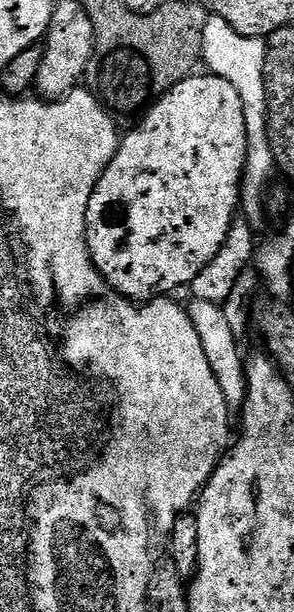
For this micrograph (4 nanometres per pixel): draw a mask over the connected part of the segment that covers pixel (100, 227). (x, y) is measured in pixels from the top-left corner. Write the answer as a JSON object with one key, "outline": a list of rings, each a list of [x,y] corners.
{"outline":[[[199,72],[190,78],[181,80],[171,90],[166,90],[142,115],[142,118],[143,123],[136,130],[122,135],[119,150],[105,168],[99,183],[95,185],[95,191],[91,194],[87,209],[87,251],[91,253],[91,263],[98,268],[99,275],[111,285],[112,290],[116,290],[123,297],[132,300],[150,300],[156,296],[171,296],[174,295],[174,290],[179,290],[182,286],[183,289],[190,287],[191,281],[210,264],[213,256],[217,256],[217,252],[221,252],[221,244],[225,244],[225,236],[241,206],[243,165],[247,159],[247,133],[245,132],[245,116],[241,108],[241,98],[237,96],[237,90],[233,88],[233,84],[229,84],[229,80],[219,78],[216,74]]]}

